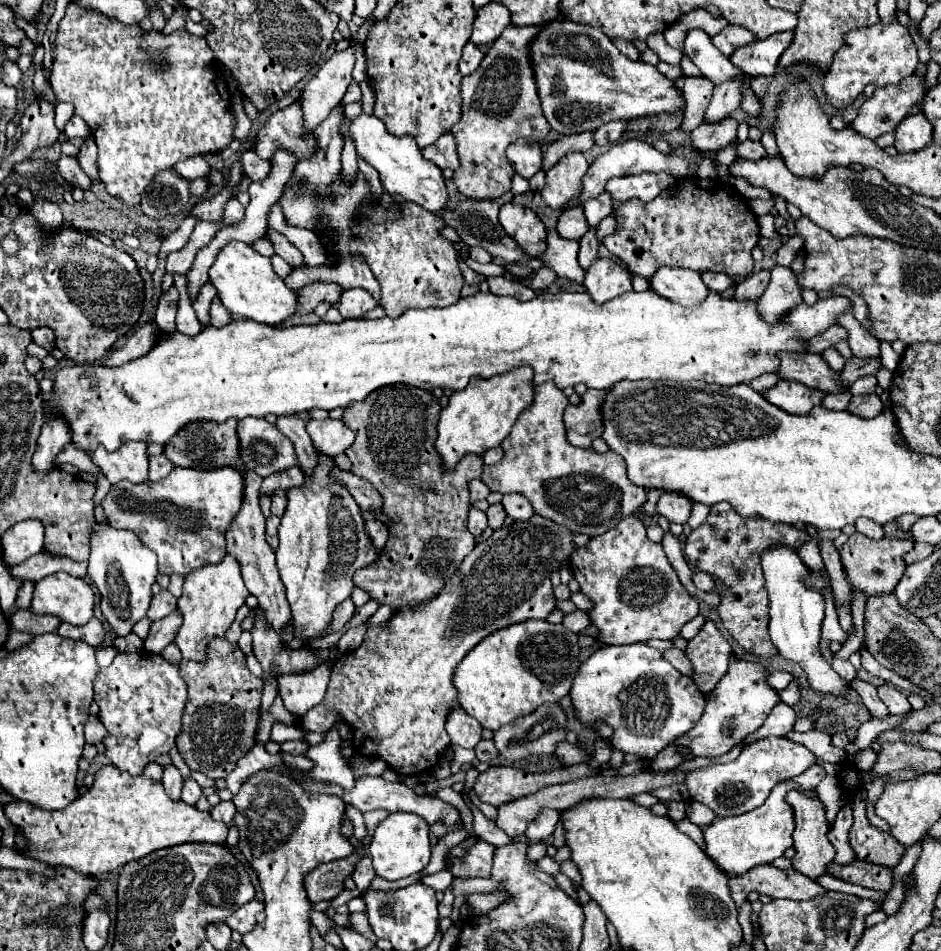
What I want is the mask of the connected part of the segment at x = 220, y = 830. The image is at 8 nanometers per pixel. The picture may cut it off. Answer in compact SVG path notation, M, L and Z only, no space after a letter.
M112 763L104 765L94 775L94 785L62 811L46 811L26 801L14 801L4 807L4 813L28 839L28 857L56 867L70 867L82 875L112 873L156 849L182 843L226 843L228 837L228 825L214 821L208 811L174 801L164 793L162 783L144 775L130 777Z

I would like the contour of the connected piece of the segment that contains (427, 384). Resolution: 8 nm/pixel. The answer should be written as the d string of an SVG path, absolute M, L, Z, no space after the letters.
M646 289L642 293L636 291L628 291L624 295L618 295L606 303L596 303L586 291L584 293L540 293L530 301L518 301L514 297L498 297L494 293L476 293L472 297L462 297L460 301L456 301L450 307L444 309L410 309L404 315L400 315L398 319L352 319L352 321L342 321L342 323L326 323L320 321L316 325L294 325L294 327L286 327L286 329L276 329L270 325L262 325L262 323L254 323L252 319L234 319L232 323L224 325L224 327L214 327L208 325L204 327L196 337L184 335L180 331L174 331L170 335L162 335L160 341L142 357L132 359L120 367L104 367L104 365L70 365L64 369L58 369L56 379L54 379L54 387L50 397L44 401L44 415L46 419L52 417L64 417L64 421L70 425L72 429L72 445L82 449L84 453L92 455L96 451L98 445L104 445L108 451L116 451L116 447L120 447L122 441L144 441L144 443L162 443L166 445L178 431L182 431L186 425L194 423L194 421L214 421L214 423L224 423L226 419L234 417L234 419L244 419L244 417L266 417L270 413L274 415L294 415L294 413L304 413L310 409L336 409L336 407L346 407L352 401L362 401L368 397L368 393L372 393L378 387L384 385L394 385L394 383L408 383L414 387L422 387L432 391L434 387L444 387L444 389L454 389L460 391L468 385L470 377L494 377L506 371L512 371L516 367L522 365L530 365L534 369L534 385L540 385L544 381L552 381L558 389L564 387L574 387L578 383L584 383L592 389L610 389L612 385L616 385L618 381L640 381L640 379L650 379L650 381L702 381L702 383L716 383L722 387L730 387L730 385L738 385L738 383L748 383L764 373L772 373L778 371L780 367L780 351L798 351L798 353L808 353L808 341L820 333L824 333L828 327L838 323L838 317L852 311L852 301L848 297L842 295L832 295L828 299L818 299L814 305L808 303L800 303L794 309L788 311L788 315L784 315L778 323L768 323L762 319L760 311L758 311L758 301L756 299L724 299L718 291L708 289L708 295L702 303L692 305L692 307L684 307L676 301L670 301L666 297L656 295L652 289Z

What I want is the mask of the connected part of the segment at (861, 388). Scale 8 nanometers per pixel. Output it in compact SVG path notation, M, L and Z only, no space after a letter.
M876 376L860 377L850 386L850 392L853 396L875 393L877 383Z

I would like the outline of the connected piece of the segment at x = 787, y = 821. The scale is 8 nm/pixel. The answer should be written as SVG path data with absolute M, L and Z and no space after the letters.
M780 781L760 807L740 817L714 819L710 827L702 829L708 857L712 857L722 871L732 875L742 875L756 865L770 863L772 859L782 857L782 853L788 847L792 847L790 837L794 833L794 811L792 805L786 801L786 793L792 789L802 789L802 787L794 785L792 781Z

